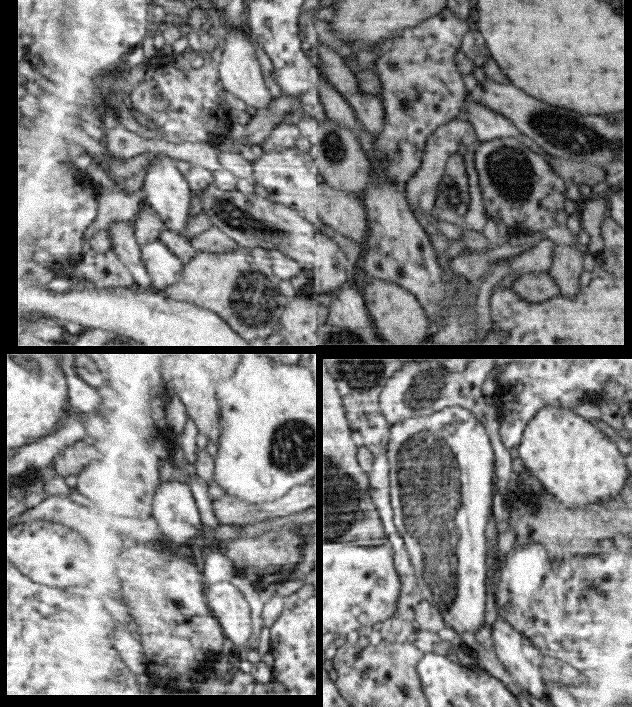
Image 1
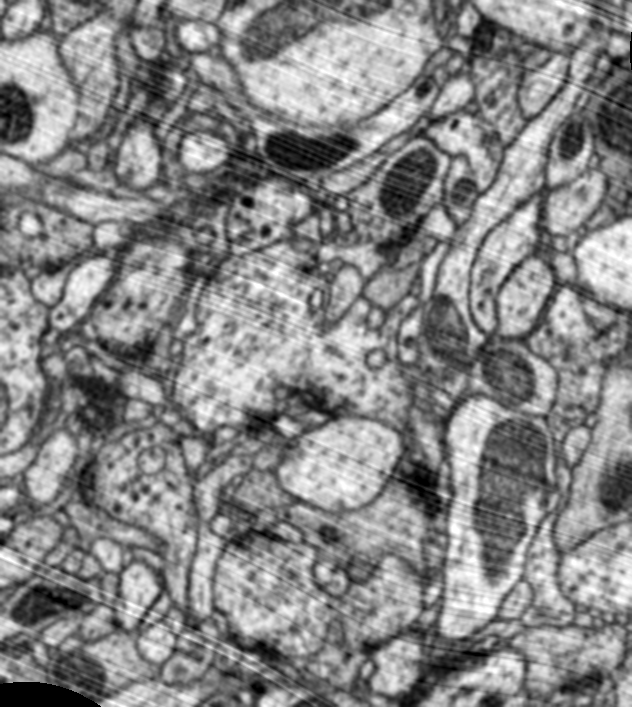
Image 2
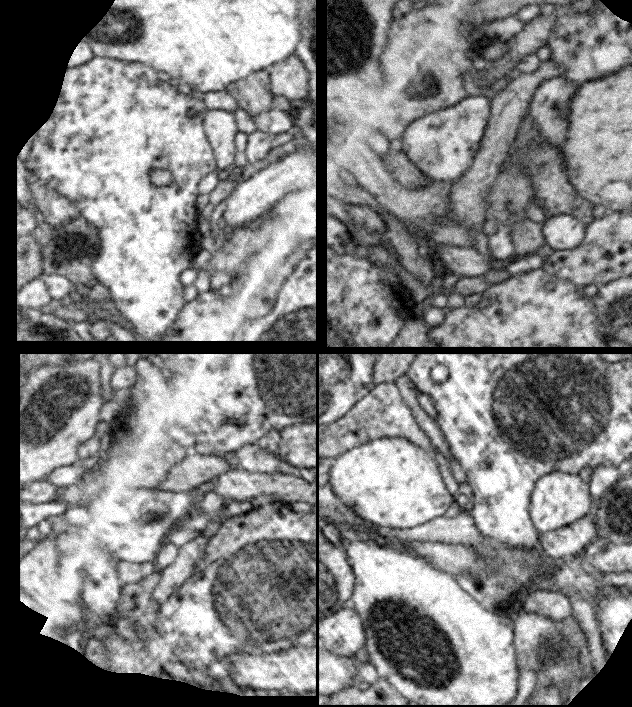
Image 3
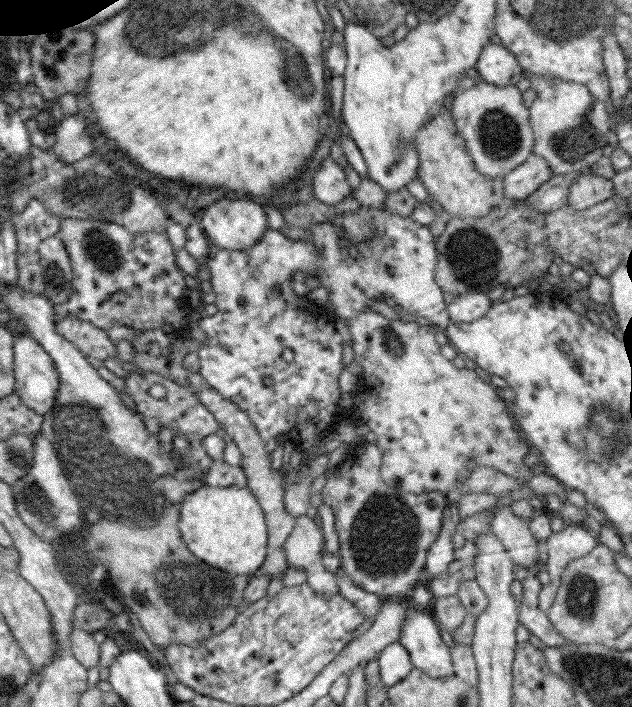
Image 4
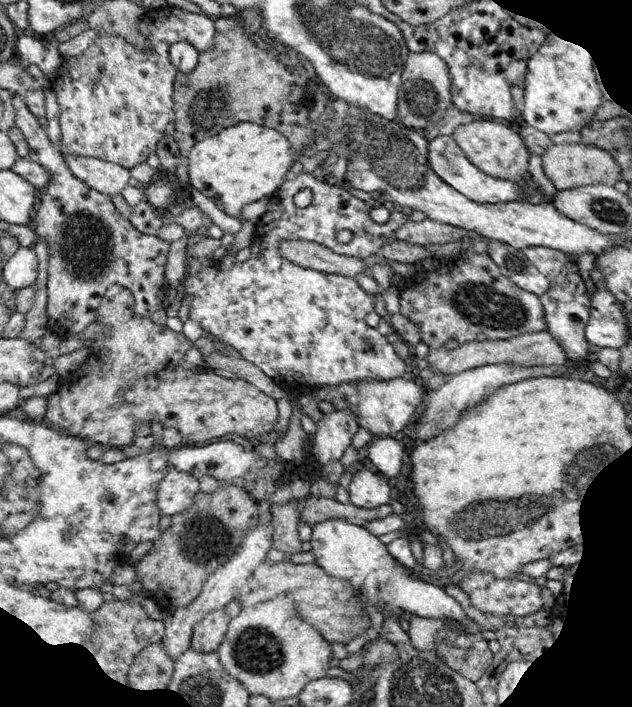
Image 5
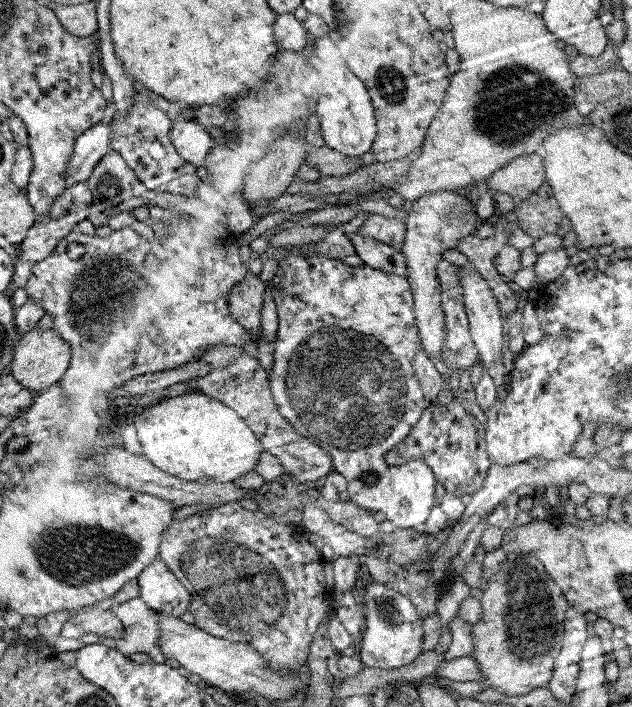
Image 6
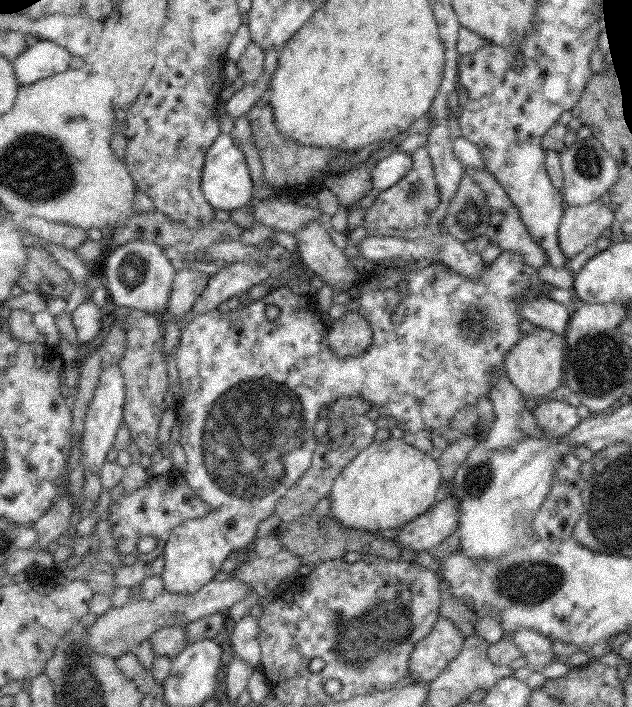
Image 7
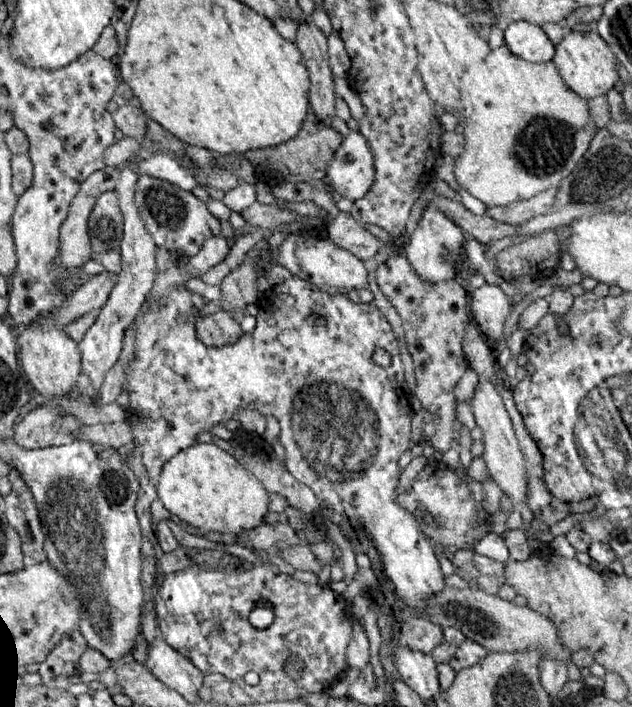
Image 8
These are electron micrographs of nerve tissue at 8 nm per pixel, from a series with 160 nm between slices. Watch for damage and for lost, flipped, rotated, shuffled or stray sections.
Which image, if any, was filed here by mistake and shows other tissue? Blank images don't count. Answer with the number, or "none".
none

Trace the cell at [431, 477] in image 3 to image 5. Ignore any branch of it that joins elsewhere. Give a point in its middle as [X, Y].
[242, 164]

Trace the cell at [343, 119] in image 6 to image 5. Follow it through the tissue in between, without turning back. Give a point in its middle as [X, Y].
[368, 490]

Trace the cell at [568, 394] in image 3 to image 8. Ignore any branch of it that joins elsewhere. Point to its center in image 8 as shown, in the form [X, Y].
[345, 422]

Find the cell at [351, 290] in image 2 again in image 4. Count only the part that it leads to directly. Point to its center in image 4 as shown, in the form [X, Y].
[268, 485]

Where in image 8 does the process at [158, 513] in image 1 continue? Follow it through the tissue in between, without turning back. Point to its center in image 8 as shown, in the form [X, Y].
[437, 243]

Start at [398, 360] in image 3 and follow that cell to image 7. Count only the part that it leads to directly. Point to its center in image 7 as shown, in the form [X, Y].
[352, 334]

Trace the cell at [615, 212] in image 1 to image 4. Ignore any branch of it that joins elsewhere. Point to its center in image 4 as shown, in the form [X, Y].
[231, 225]

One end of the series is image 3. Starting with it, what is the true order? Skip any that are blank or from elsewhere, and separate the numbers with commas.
3, 6, 7, 8, 1, 2, 5, 4

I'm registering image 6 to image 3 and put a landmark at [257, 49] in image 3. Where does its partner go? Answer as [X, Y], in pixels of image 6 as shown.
[560, 176]

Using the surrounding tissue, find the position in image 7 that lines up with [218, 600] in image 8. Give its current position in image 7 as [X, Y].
[380, 598]

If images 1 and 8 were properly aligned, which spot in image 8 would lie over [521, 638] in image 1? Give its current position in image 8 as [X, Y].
[185, 663]

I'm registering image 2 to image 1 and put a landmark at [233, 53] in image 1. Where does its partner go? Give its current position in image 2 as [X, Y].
[73, 419]

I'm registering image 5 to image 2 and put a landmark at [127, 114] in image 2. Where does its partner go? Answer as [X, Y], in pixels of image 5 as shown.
[345, 559]

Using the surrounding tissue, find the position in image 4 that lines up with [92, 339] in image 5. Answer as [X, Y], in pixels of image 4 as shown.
[434, 469]

